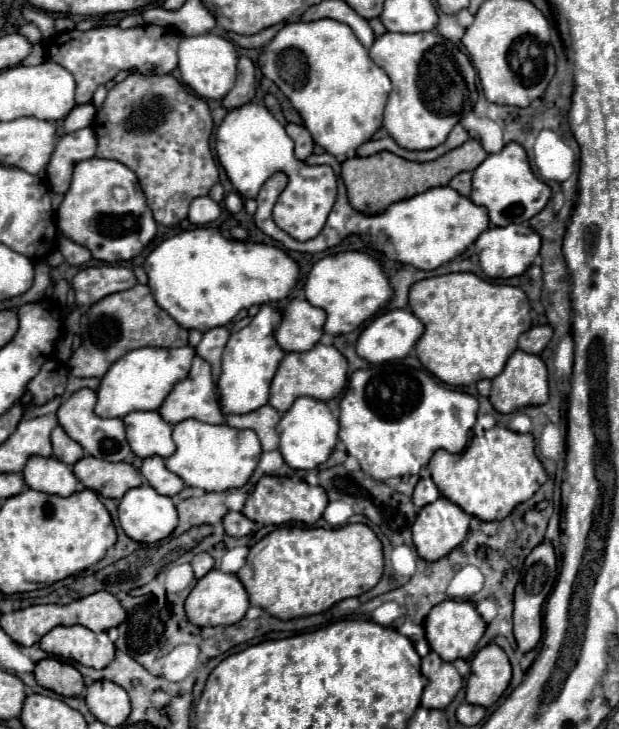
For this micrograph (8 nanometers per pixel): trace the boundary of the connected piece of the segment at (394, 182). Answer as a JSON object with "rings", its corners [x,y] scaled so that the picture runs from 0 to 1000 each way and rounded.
{"rings":[[[756,191],[740,204],[730,204],[727,210],[721,210],[701,221],[691,221],[691,224],[666,224],[630,207],[617,207],[601,215],[572,215],[572,218],[556,221],[553,224],[553,248],[562,259],[562,273],[572,281],[572,287],[578,287],[582,292],[591,292],[591,295],[611,295],[611,292],[620,292],[620,287],[627,281],[633,281],[637,276],[662,273],[698,257],[724,254],[727,246],[737,243],[740,237],[766,235],[785,215],[788,215],[788,210],[779,204],[779,199],[769,191]]]}

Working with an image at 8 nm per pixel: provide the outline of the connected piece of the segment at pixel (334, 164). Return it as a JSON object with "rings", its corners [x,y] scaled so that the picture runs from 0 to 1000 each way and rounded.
{"rings":[[[520,210],[520,213],[504,213],[501,218],[494,218],[494,224],[501,226],[533,226],[536,232],[549,232],[549,224],[533,213],[533,210]]]}

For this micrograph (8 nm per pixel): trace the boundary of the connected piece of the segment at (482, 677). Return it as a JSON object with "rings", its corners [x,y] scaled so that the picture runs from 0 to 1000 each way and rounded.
{"rings":[[[801,882],[779,888],[763,907],[763,926],[753,940],[753,962],[763,967],[792,970],[814,953],[824,929],[827,923],[817,896]]]}

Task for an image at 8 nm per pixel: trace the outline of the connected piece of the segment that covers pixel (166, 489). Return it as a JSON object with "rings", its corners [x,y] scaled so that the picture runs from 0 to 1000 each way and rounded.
{"rings":[[[246,624],[246,627],[233,630],[233,635],[226,641],[226,649],[258,679],[281,682],[297,671],[297,660],[288,652],[281,652],[278,646],[268,643],[265,627]]]}

